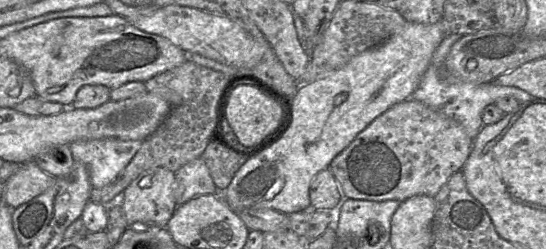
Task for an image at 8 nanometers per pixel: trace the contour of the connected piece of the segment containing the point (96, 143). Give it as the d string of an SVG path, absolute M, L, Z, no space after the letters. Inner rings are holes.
M105 138L98 140L79 140L70 143L68 146L75 162L84 164L88 169L92 187L99 189L109 185L119 176L137 151L139 151L141 145L142 141L140 140Z

